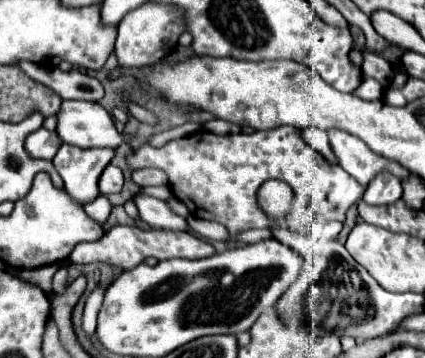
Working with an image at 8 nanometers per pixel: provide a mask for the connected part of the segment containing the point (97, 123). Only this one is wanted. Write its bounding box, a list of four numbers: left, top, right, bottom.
[56,100,124,148]

